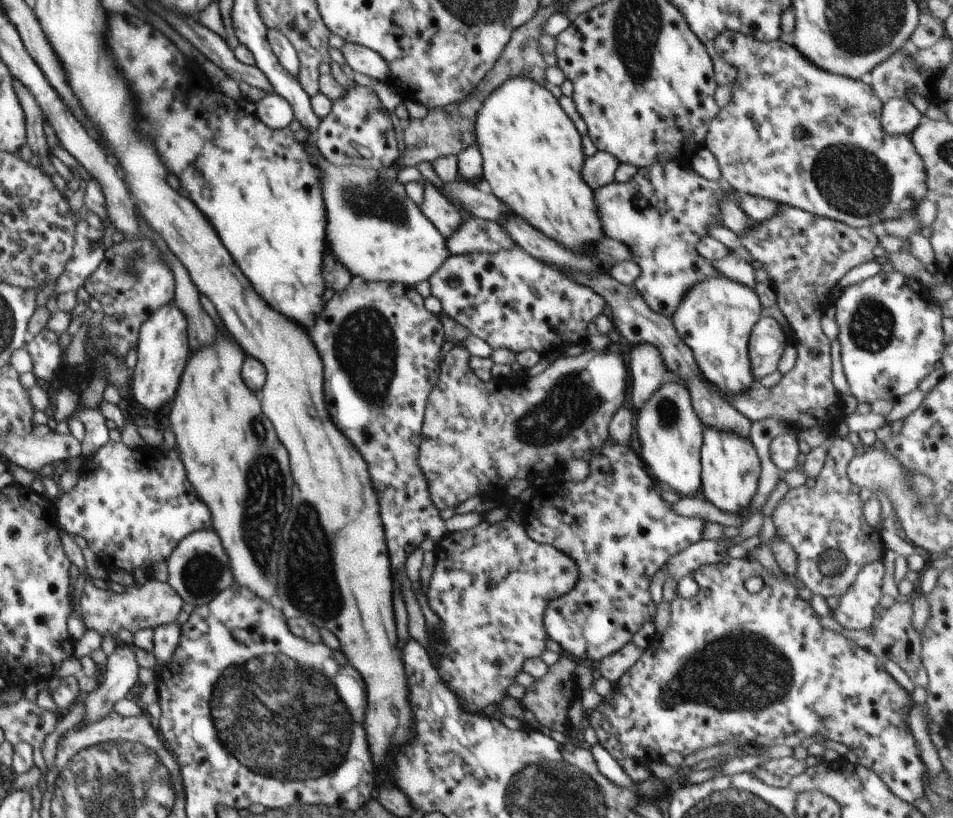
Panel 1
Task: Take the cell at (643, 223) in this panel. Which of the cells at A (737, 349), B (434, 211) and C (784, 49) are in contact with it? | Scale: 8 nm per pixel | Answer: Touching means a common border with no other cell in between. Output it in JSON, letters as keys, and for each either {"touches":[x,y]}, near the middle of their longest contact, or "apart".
{"A":{"touches":[689,290]},"B":"apart","C":{"touches":[725,182]}}

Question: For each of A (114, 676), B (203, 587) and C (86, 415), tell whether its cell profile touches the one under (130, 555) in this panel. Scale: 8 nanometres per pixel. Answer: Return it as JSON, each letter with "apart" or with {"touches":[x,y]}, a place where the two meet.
{"A":"apart","B":{"touches":[184,537]},"C":{"touches":[97,450]}}

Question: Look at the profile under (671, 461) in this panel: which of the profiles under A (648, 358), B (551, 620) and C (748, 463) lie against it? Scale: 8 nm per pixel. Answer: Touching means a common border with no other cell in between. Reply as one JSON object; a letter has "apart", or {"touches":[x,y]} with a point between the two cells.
{"A":{"touches":[651,395]},"B":{"touches":[650,475]},"C":{"touches":[699,462]}}

